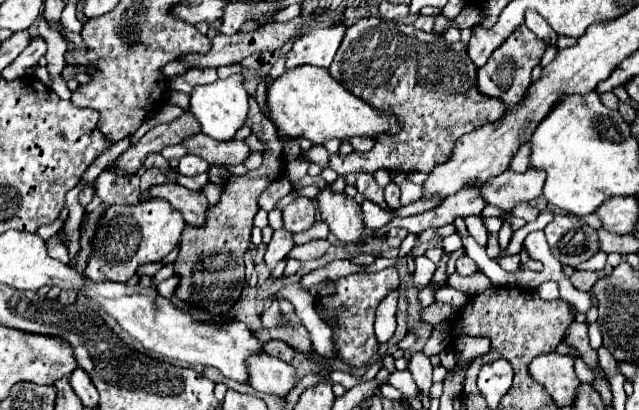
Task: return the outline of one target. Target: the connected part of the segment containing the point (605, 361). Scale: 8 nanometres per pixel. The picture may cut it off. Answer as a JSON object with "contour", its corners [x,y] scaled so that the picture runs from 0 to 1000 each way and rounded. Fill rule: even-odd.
{"contour":[[[937,846],[934,866],[937,866],[937,890],[944,895],[944,905],[966,910],[966,880],[959,876],[959,866],[953,866],[953,856],[947,846]]]}

